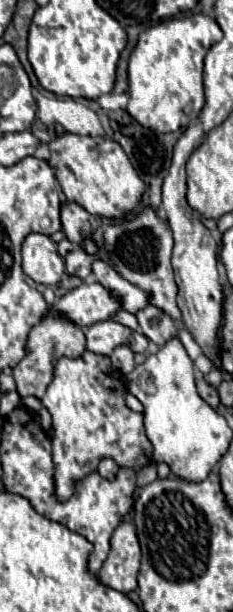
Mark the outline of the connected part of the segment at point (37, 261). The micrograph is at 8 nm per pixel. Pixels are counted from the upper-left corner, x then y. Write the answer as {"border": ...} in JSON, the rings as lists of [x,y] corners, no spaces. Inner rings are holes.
{"border":[[[29,233],[21,247],[23,271],[41,285],[55,285],[65,273],[65,261],[57,253],[57,243],[43,233]]]}

